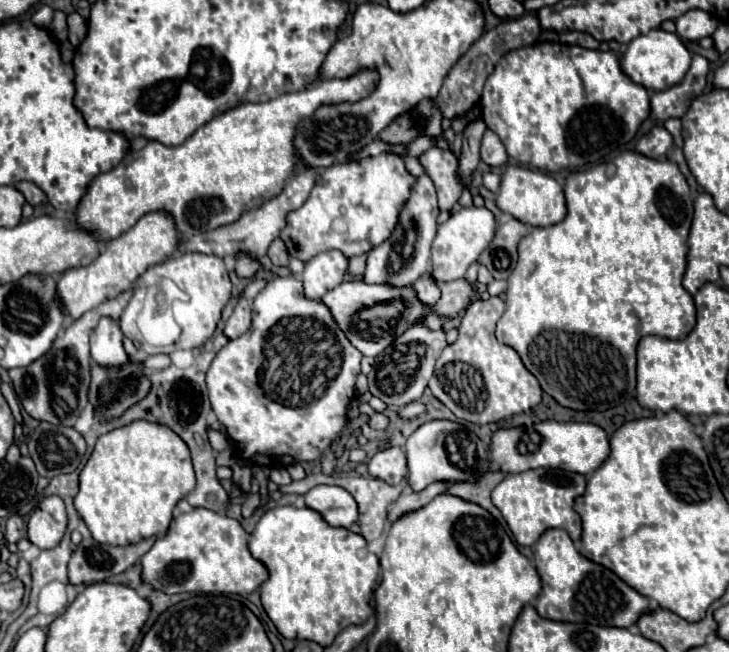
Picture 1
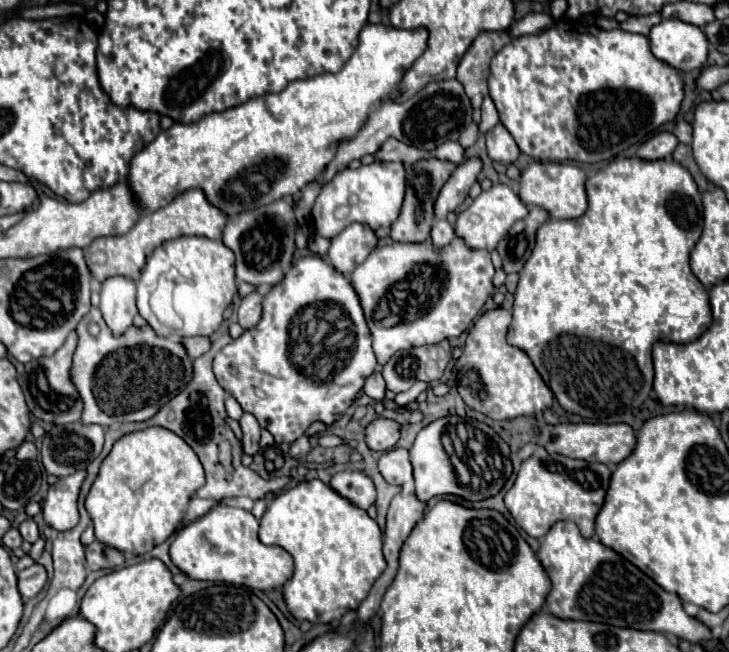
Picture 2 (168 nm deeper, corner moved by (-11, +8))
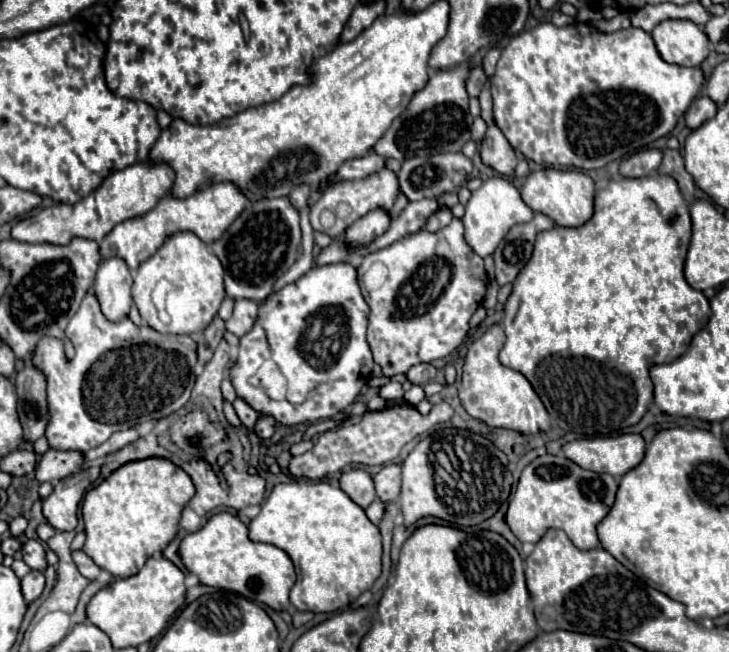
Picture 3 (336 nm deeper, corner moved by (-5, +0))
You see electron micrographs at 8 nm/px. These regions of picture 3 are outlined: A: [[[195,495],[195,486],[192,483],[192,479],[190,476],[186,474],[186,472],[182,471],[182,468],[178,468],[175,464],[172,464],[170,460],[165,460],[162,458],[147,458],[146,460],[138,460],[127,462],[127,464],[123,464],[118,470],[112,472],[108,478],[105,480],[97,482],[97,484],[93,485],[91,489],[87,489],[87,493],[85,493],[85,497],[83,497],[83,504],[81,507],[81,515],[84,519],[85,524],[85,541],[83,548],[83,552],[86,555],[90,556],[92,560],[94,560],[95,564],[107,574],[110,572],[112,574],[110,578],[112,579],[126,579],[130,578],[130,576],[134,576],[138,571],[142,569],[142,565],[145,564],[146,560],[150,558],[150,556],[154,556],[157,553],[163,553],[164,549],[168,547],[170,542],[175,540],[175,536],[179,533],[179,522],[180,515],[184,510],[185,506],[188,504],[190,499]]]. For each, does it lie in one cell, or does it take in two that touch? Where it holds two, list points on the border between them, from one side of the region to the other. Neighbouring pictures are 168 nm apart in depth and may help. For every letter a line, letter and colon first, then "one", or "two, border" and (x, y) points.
A: one

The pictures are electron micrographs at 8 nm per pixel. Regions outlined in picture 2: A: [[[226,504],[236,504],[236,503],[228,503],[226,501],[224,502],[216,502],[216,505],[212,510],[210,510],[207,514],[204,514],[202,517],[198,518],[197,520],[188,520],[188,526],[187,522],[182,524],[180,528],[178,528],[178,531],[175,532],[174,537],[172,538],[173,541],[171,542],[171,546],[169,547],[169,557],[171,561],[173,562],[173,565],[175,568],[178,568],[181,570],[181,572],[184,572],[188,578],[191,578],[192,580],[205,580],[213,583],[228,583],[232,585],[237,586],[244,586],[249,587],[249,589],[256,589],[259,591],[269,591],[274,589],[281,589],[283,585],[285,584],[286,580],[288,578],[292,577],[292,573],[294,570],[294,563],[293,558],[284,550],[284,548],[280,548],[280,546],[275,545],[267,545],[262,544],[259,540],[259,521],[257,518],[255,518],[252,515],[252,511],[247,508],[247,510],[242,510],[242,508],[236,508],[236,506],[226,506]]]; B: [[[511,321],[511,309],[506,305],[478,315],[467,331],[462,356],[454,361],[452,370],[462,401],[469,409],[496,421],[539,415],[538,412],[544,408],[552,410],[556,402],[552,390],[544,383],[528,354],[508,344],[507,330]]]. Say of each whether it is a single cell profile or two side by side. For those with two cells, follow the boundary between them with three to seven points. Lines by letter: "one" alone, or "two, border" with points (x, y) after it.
A: one
B: one

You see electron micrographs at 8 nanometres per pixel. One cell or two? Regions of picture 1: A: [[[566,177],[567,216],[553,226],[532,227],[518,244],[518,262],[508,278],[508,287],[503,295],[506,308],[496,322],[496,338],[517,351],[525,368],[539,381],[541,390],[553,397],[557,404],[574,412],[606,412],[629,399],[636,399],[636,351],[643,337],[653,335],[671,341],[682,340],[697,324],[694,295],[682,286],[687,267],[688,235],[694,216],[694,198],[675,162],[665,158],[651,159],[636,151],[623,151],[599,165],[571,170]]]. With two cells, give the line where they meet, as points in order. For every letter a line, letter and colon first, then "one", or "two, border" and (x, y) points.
A: one

